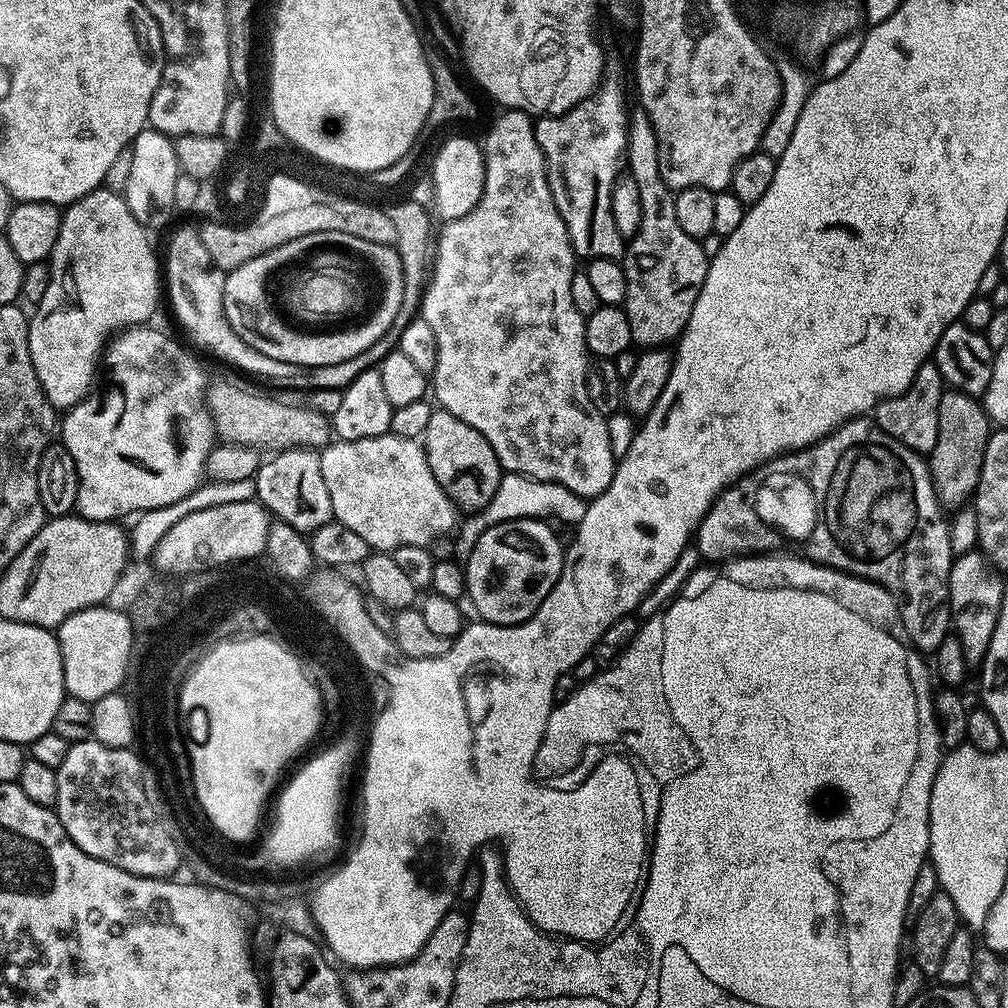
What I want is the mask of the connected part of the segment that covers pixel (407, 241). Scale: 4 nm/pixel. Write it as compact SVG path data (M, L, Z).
M391 203L388 208L389 216L393 219L393 223L399 232L399 237L396 240L395 248L399 250L399 257L402 258L402 268L403 268L403 294L402 294L402 303L398 308L398 316L394 318L394 323L390 326L390 329L383 335L374 346L370 346L369 350L364 350L362 354L355 356L354 358L347 359L348 364L356 364L356 368L352 368L352 378L357 377L358 374L364 373L367 369L373 368L376 365L379 365L381 360L384 360L386 354L395 351L399 347L399 342L401 338L402 331L406 330L406 326L410 324L414 319L417 319L418 313L420 312L420 303L423 300L424 290L427 287L427 283L430 279L430 270L432 264L432 245L434 242L434 228L432 232L432 219L429 209L424 206L421 208L420 212L412 212L412 208L402 208L398 207L397 203Z

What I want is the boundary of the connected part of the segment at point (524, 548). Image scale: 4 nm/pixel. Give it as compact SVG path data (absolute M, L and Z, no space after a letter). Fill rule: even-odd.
M540 518L511 520L489 526L476 540L472 552L466 557L466 596L472 599L481 621L501 626L523 624L552 593L564 567L565 553L562 548L560 552L559 538L544 524Z

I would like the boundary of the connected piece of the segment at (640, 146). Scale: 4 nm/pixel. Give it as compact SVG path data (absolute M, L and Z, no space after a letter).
M636 110L628 117L628 154L626 157L627 175L634 178L634 182L638 182L638 198L640 199L640 225L638 230L631 233L630 239L626 244L626 251L622 257L624 265L624 273L626 274L626 298L623 302L624 313L630 322L630 334L632 335L633 345L639 346L641 349L658 348L661 346L671 345L679 340L684 332L686 322L690 318L690 310L694 310L694 302L698 302L698 290L702 290L702 282L706 282L706 270L708 269L709 258L703 253L701 241L690 238L690 234L686 234L686 230L682 230L682 226L678 223L678 213L674 211L674 202L676 201L676 192L670 186L666 186L666 182L662 178L662 170L658 170L658 138L654 126L650 122L647 112Z

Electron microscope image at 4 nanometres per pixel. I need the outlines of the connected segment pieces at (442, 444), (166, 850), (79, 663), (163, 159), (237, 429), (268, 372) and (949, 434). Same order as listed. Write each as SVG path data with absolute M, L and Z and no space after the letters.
M436 410L426 425L422 443L434 478L457 509L483 510L491 502L499 488L502 469L490 442L486 442L478 430L466 426L466 422L454 418L454 414Z
M91 738L69 743L66 759L56 768L58 802L54 811L66 834L86 854L142 878L172 878L182 864L176 860L169 831L157 824L140 792L137 769L142 760L134 753L132 748L102 746Z
M97 606L70 614L58 629L65 693L93 705L98 698L106 698L106 694L117 691L130 672L132 632L133 621L113 606Z
M148 126L132 139L130 145L130 179L126 181L126 190L122 195L126 206L130 206L130 214L134 214L140 225L149 230L166 227L176 212L174 182L179 178L181 170L172 142L173 137Z
M216 380L207 385L206 403L208 413L212 416L212 422L216 426L217 437L229 444L245 444L257 450L283 450L286 448L300 447L325 447L332 436L329 419L313 408L306 408L299 403L287 404L284 400L275 400L272 396L263 396L260 392L251 392L240 384L231 384L228 380Z
M195 227L180 228L172 236L168 244L168 268L166 264L166 300L172 303L172 312L184 332L200 348L213 352L220 360L249 372L252 376L261 376L264 380L288 380L295 372L297 365L278 362L278 358L270 358L262 354L262 350L254 350L230 326L230 322L221 305L220 275L208 267L205 247Z
M946 390L942 394L942 402L938 406L938 442L934 442L934 450L927 457L927 462L932 470L936 496L945 509L961 509L973 499L982 474L986 442L993 431L984 405L977 397L955 390Z

